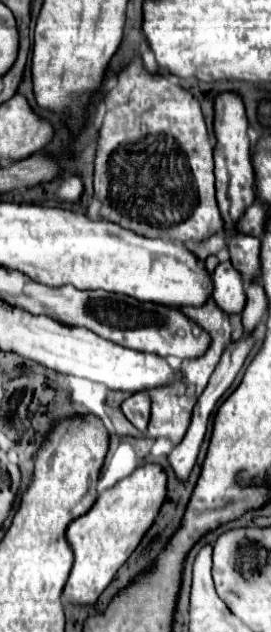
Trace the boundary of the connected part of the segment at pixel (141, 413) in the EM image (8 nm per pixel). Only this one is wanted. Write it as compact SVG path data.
M134 393L128 401L122 405L122 413L128 417L128 421L138 429L146 431L148 419L150 419L150 399L146 393Z

